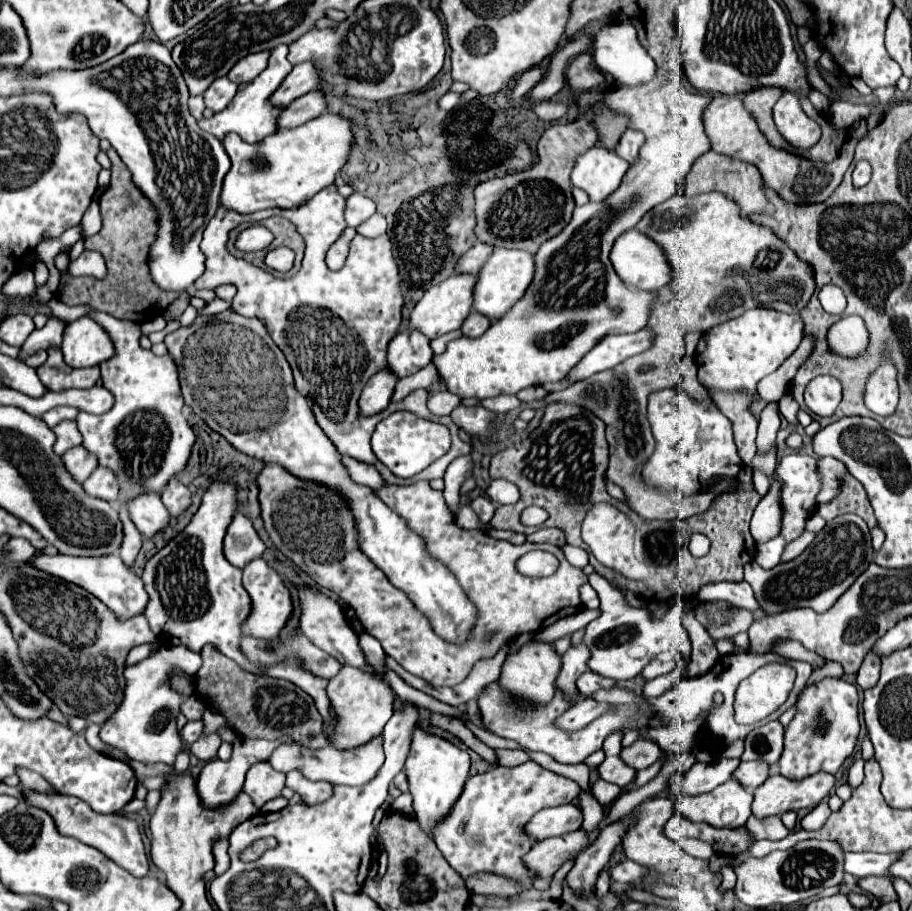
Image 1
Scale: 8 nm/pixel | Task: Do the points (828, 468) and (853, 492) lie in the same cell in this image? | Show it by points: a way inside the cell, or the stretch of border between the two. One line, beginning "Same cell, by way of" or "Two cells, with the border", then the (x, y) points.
Two cells, with the border (817, 504), (827, 504), (835, 500), (836, 496), (840, 495), (846, 478), (850, 476)

